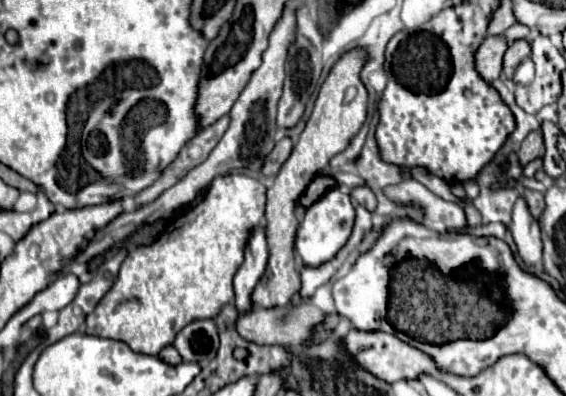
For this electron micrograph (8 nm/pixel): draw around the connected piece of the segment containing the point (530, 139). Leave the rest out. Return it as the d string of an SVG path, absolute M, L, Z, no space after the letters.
M537 129L537 131L529 133L525 137L525 141L521 143L521 149L519 149L519 161L521 161L521 165L527 165L529 161L541 157L543 149L545 149L543 147L543 131Z

